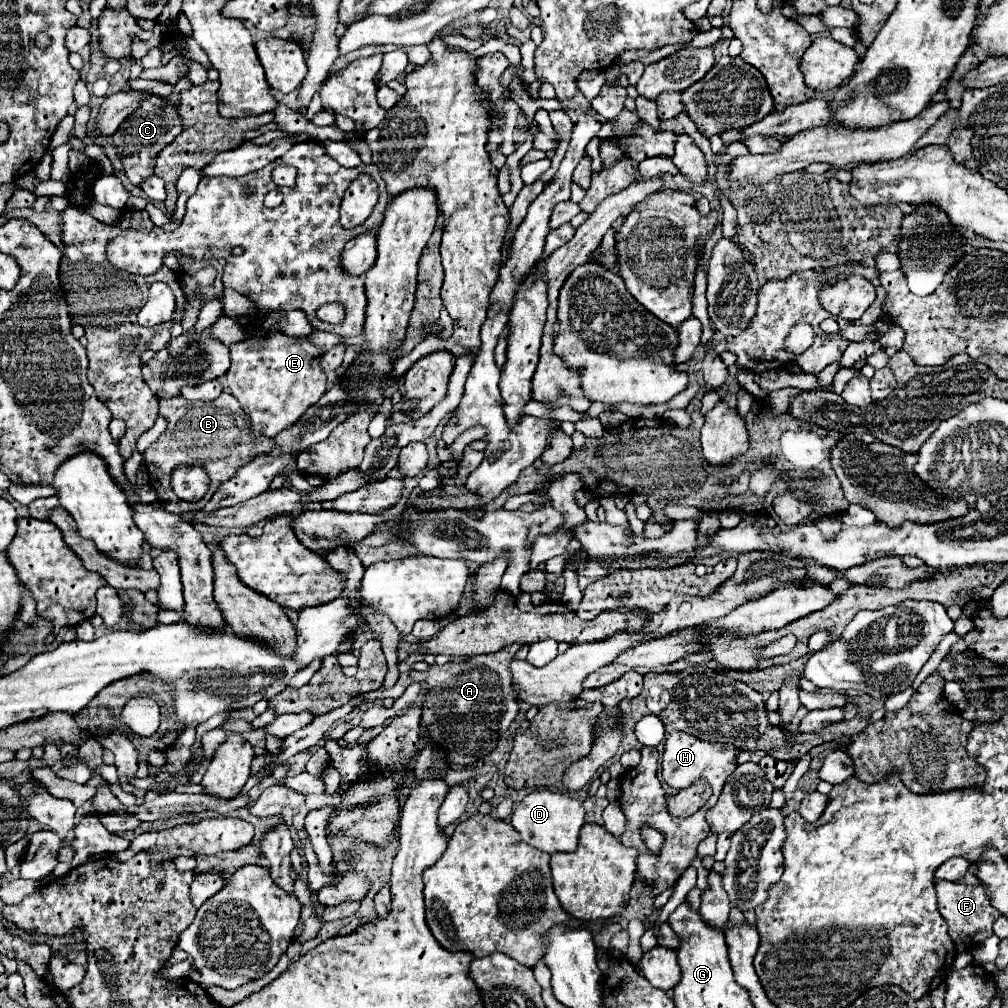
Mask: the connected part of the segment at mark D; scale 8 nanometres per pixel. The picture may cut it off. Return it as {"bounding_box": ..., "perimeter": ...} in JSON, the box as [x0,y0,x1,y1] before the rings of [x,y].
{"bounding_box":[512,790,584,854],"perimeter":[[[534,790],[514,808],[512,826],[530,846],[538,850],[544,850],[548,854],[574,852],[578,848],[580,828],[584,826],[584,806],[578,800],[560,792]]]}

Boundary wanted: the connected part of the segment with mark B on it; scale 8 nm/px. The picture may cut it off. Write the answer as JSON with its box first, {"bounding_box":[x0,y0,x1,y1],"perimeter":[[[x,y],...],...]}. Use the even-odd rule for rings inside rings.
{"bounding_box":[144,394,272,512],"perimeter":[[[222,394],[216,400],[186,400],[184,396],[172,396],[160,400],[160,414],[166,416],[168,428],[164,434],[158,436],[156,442],[150,444],[144,452],[144,464],[150,474],[150,486],[156,490],[162,506],[170,512],[182,512],[184,502],[172,492],[170,476],[176,466],[190,464],[200,466],[206,470],[210,478],[210,492],[214,492],[244,460],[252,460],[260,452],[272,450],[272,440],[264,434],[256,434],[246,412],[238,406],[238,402],[230,394]]]}

